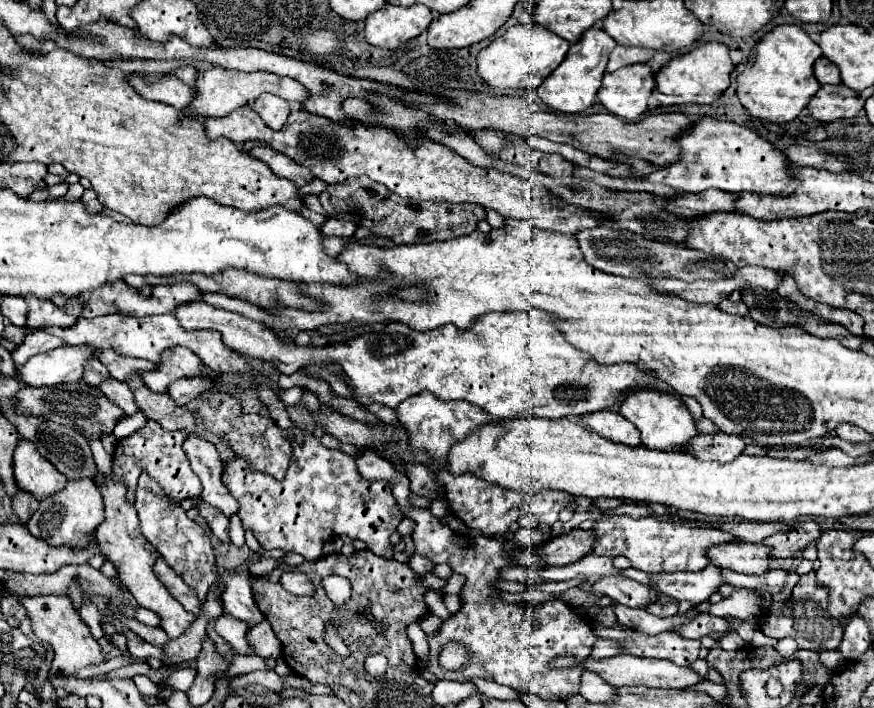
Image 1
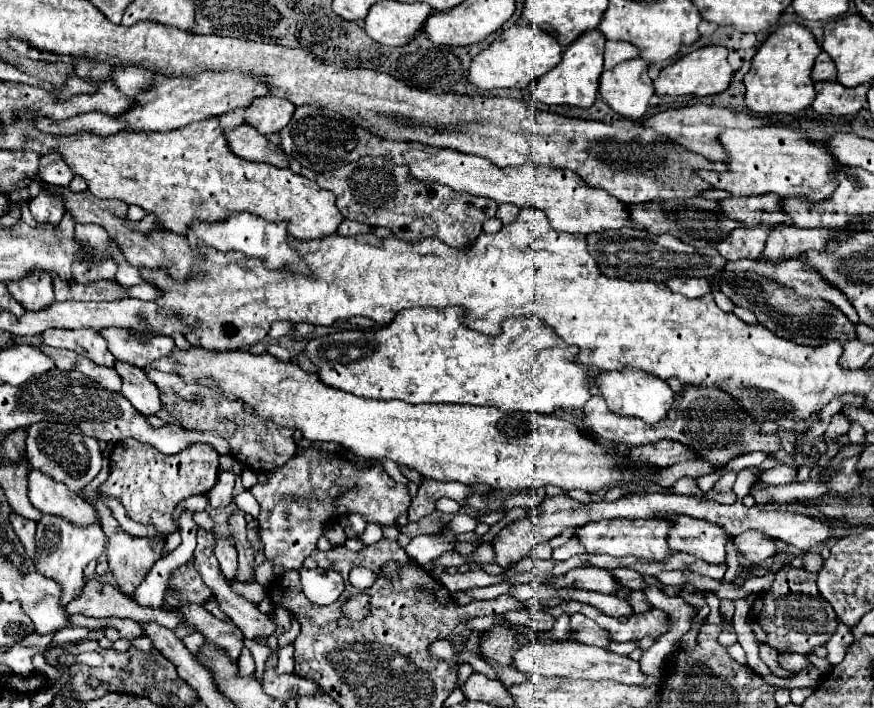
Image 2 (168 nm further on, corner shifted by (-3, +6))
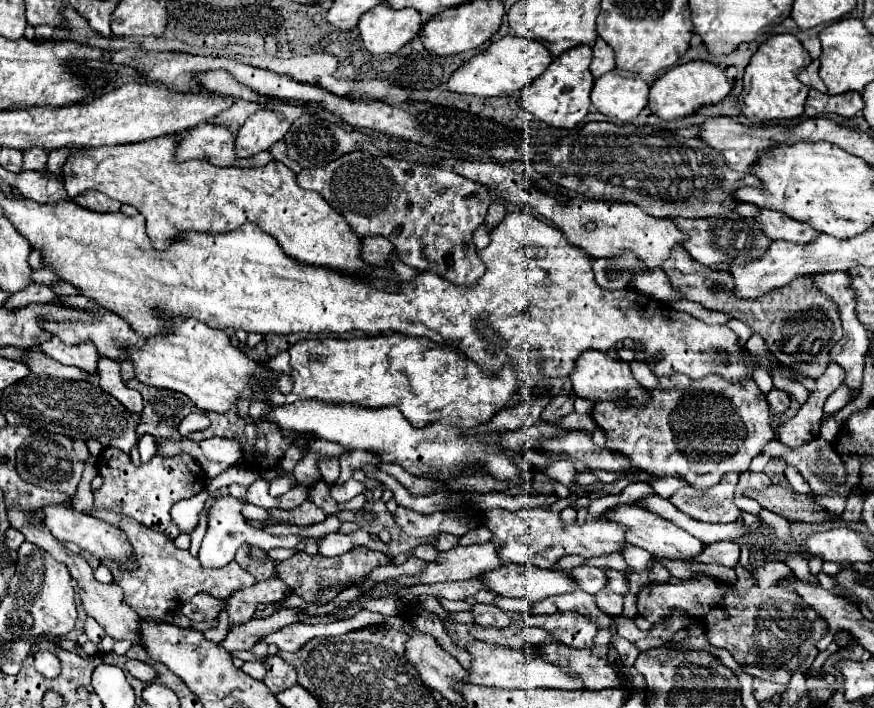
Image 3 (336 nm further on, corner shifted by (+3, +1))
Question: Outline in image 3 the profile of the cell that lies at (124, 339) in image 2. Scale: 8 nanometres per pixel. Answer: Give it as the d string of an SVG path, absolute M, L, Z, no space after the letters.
M92 311L98 321L96 323L44 323L48 331L52 331L58 339L68 345L94 343L102 357L124 361L128 357L128 347L142 349L146 339L136 335L124 319L110 311Z

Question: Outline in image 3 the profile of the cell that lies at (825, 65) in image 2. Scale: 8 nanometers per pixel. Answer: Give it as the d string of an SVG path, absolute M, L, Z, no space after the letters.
M814 59L814 61L812 61L812 63L798 75L798 79L800 79L806 87L814 87L814 89L818 89L818 91L824 93L824 91L826 91L826 85L822 83L818 71L820 71L820 61Z

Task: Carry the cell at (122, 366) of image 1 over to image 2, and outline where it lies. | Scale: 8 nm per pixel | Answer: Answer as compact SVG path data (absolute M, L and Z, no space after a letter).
M46 330L42 334L42 344L54 348L78 350L80 356L90 358L100 366L114 366L116 358L108 352L108 344L96 330Z

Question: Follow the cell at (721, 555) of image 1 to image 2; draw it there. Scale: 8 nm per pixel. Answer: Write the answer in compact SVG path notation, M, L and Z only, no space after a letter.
M666 516L670 526L670 548L674 552L686 552L706 562L726 562L726 532L704 520L688 516Z

